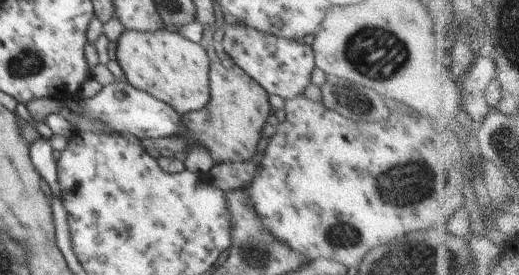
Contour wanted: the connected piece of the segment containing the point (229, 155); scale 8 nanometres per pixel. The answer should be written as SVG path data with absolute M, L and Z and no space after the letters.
M210 62L208 76L210 79L209 101L203 109L181 116L183 129L185 129L183 135L175 133L175 136L171 135L171 137L142 139L141 143L144 148L163 148L173 153L179 152L187 155L189 145L199 141L199 145L207 147L207 153L211 153L211 157L217 165L242 161L251 162L257 152L257 145L263 127L267 123L267 117L272 110L268 93L238 65L227 69L222 62Z

